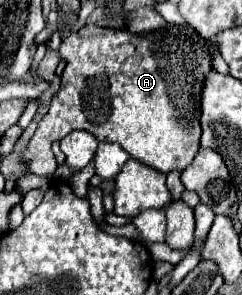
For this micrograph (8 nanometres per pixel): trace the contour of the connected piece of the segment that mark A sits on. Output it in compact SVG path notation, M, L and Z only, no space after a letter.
M95 24L83 26L77 32L67 30L59 48L61 58L67 62L61 74L61 90L53 96L49 112L39 122L35 136L25 150L23 158L27 162L27 170L43 178L53 178L59 164L51 152L51 142L61 140L73 130L87 130L99 142L117 142L125 152L131 154L131 158L141 160L159 172L187 168L199 152L201 88L207 74L213 72L211 58L215 50L219 50L215 40L201 40L197 30L177 24L169 24L161 30L145 34L133 34L127 28L103 28Z

